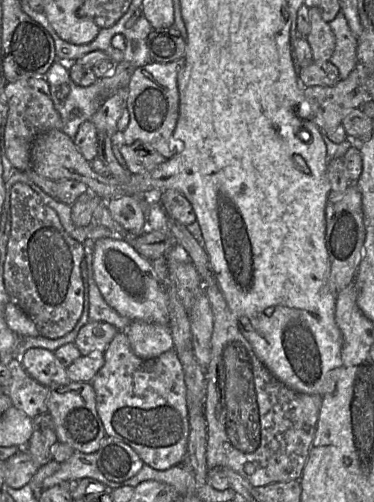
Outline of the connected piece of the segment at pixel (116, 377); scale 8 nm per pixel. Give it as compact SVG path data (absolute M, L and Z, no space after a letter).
M119 331L104 351L104 365L91 381L96 394L98 416L106 436L129 445L144 462L157 470L180 464L187 454L190 434L186 385L182 364L175 350L152 359L142 359L132 350L125 331Z

